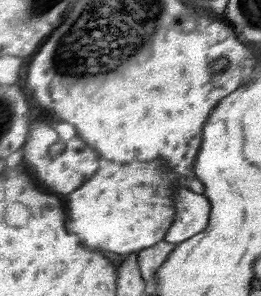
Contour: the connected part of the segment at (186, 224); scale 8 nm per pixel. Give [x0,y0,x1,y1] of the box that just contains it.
[163,183,211,245]

